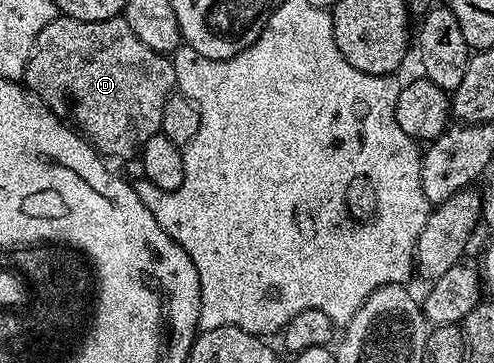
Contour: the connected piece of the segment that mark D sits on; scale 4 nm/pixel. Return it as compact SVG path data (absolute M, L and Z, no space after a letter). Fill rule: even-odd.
M57 16L37 36L31 59L27 61L25 85L32 90L58 118L66 120L82 134L100 155L112 154L117 160L134 158L149 136L161 131L161 112L165 100L176 93L175 63L168 55L153 52L141 44L121 16L109 20L77 20Z

